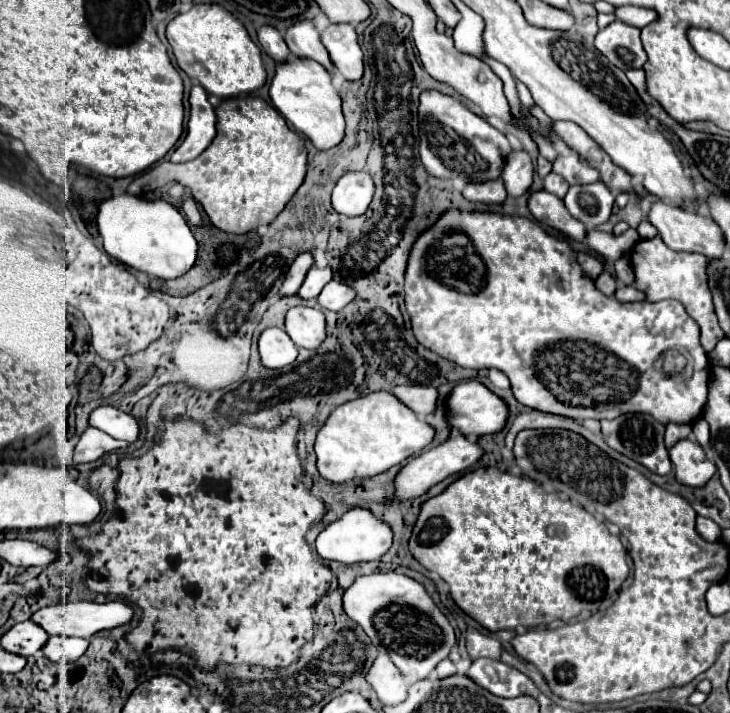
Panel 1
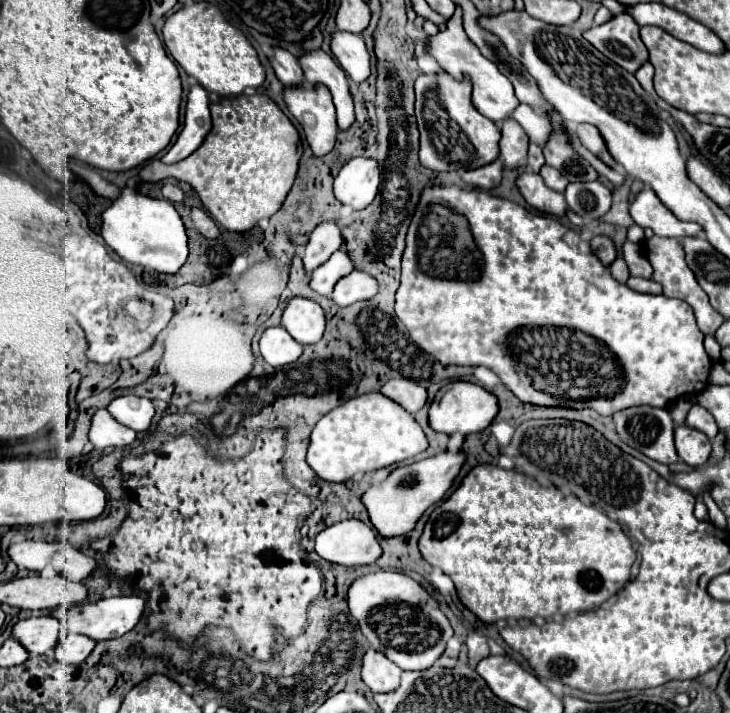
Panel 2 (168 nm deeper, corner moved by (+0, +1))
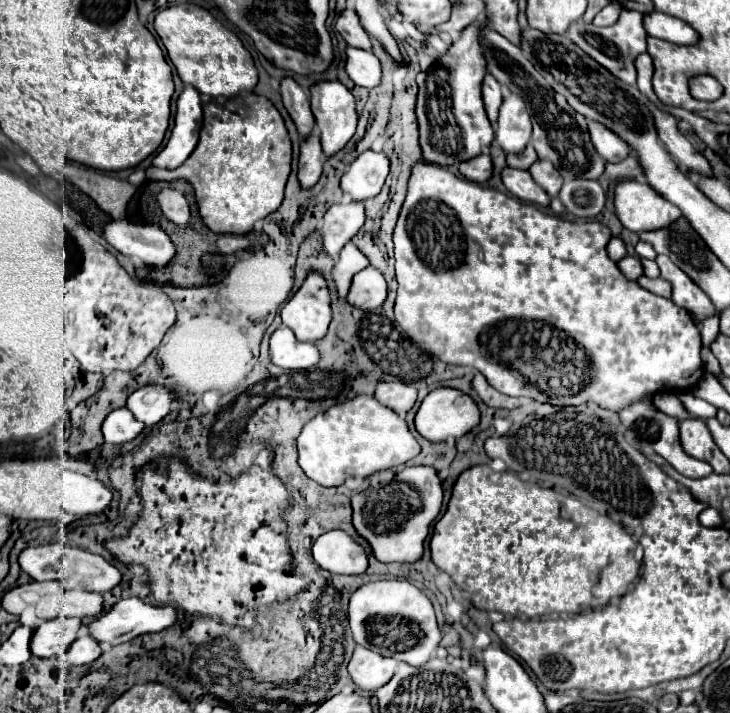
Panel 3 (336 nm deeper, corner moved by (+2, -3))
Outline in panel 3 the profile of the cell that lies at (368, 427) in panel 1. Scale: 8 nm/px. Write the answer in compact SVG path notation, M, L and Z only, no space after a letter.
M355 396L353 400L347 400L343 404L331 406L327 412L317 414L313 420L309 420L303 428L303 432L297 438L299 444L299 466L303 472L315 480L321 486L341 486L349 476L371 476L373 472L387 470L399 464L409 462L421 452L421 446L409 432L409 426L403 418L399 418L391 408L379 404L375 396Z

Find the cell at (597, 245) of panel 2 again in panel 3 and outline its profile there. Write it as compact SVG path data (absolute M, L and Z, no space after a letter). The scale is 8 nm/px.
M613 236L609 240L609 244L607 244L607 254L609 254L609 258L613 262L619 262L625 256L625 244L623 244L623 240L619 240L619 238Z

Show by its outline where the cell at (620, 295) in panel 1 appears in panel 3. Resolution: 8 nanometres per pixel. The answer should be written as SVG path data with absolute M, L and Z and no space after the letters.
M641 276L641 278L637 280L637 284L639 284L641 288L645 288L645 290L657 294L657 296L663 296L663 298L669 298L669 296L671 296L671 284L667 284L667 282L661 280L661 278L651 280L651 278L647 278L647 276Z

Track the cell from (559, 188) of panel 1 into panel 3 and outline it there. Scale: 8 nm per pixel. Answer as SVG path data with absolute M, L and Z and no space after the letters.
M537 160L531 168L529 168L533 180L551 196L551 198L557 198L559 194L559 188L563 186L563 178L561 174L555 170L555 166L547 160Z

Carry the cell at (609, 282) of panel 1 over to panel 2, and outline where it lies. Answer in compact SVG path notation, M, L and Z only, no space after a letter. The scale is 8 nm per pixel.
M619 256L611 266L609 266L609 270L611 270L611 274L613 274L613 278L617 280L617 282L621 282L621 284L625 284L627 280L629 280L629 268L627 268L627 264L625 264L625 260Z

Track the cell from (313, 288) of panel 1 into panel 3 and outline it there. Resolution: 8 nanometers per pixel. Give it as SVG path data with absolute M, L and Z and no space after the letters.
M349 242L349 244L341 250L339 260L335 262L333 272L331 272L331 274L333 274L333 282L335 282L337 296L345 298L353 274L357 274L359 270L363 270L363 268L367 268L367 266L369 266L367 258L355 248L355 244Z

